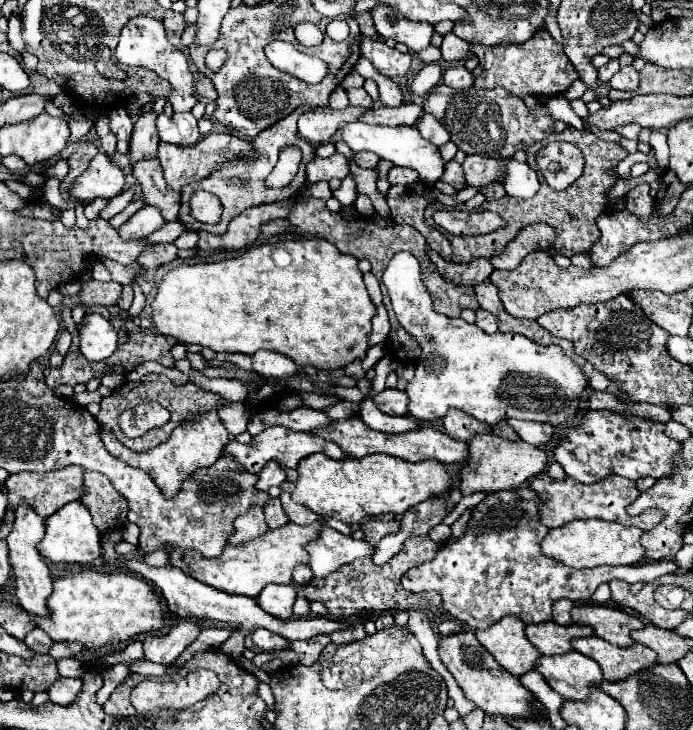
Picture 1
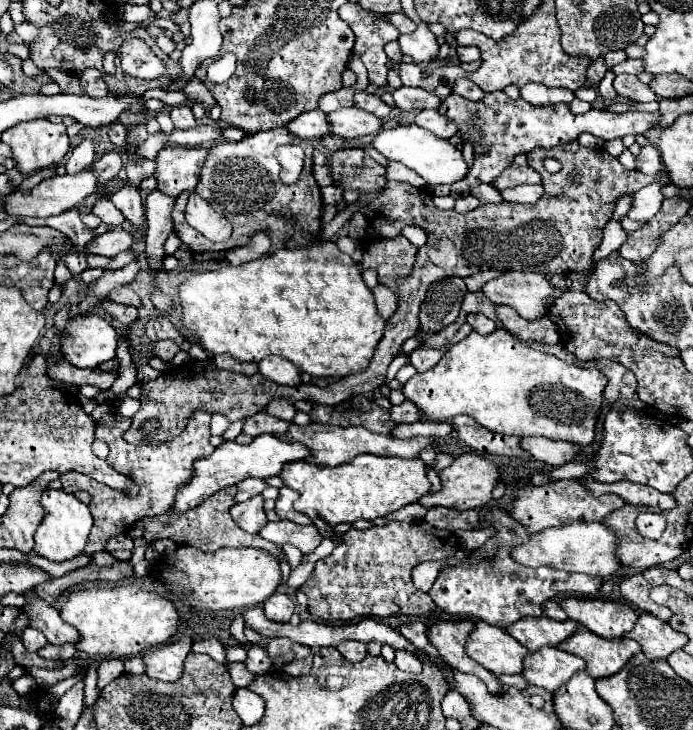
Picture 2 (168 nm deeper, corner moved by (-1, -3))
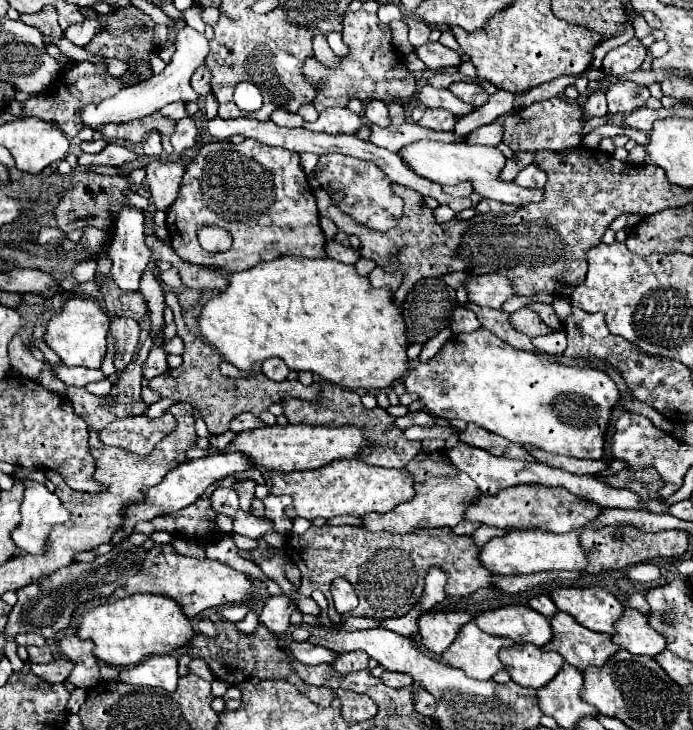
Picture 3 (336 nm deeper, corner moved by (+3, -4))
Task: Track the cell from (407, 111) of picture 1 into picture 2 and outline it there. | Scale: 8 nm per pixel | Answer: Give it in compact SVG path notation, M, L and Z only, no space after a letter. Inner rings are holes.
M356 107L338 109L328 115L328 121L332 123L332 131L344 139L376 135L382 129L382 119Z

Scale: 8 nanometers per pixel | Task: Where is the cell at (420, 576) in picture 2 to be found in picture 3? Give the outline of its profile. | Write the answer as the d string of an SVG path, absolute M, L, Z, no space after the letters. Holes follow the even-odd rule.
M419 603L415 604L406 616L400 618L387 618L380 622L380 627L394 631L403 636L411 636L410 634L417 633L418 618L423 612L419 610Z

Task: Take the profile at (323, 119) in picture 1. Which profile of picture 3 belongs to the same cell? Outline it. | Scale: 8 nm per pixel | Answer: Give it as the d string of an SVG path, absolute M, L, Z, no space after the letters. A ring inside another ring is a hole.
M276 110L270 118L272 118L274 124L286 126L286 128L300 128L304 124L304 118L302 116L292 114L292 112L282 112L282 110Z

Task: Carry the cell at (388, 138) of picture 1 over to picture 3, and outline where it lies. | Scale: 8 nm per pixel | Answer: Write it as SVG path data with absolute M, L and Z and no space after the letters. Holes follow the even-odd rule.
M420 140L414 144L408 144L400 150L402 160L414 170L418 176L428 178L432 182L438 182L440 186L456 186L458 182L470 182L474 192L480 194L480 198L490 198L498 200L504 204L514 204L514 206L526 206L530 202L540 202L542 200L542 190L532 190L532 188L522 188L514 182L504 182L500 180L500 172L504 168L507 158L496 148L496 146L472 146L472 144L442 144L442 142L432 142L432 140Z

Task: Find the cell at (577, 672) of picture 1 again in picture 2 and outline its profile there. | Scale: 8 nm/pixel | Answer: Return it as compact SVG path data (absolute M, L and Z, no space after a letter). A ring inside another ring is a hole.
M542 647L536 653L530 653L524 659L524 679L530 685L538 685L550 693L558 691L562 685L568 683L568 679L584 669L586 663L578 659L576 655L564 653L556 647Z

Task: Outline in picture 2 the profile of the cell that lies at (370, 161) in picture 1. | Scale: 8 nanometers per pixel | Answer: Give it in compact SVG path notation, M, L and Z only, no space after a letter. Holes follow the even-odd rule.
M362 147L332 153L328 167L334 175L334 185L340 189L358 189L360 193L368 193L382 191L386 187L386 169Z

